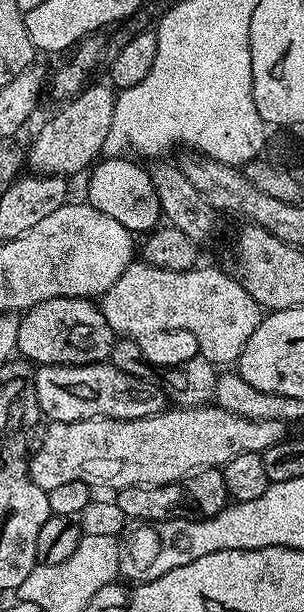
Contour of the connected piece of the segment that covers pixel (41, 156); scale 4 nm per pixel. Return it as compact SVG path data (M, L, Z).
M93 82L82 88L78 96L62 103L58 107L61 109L38 130L33 145L27 148L28 167L34 173L47 176L73 178L76 172L84 173L103 153L103 142L107 142L111 130L116 101L114 89L108 83Z

